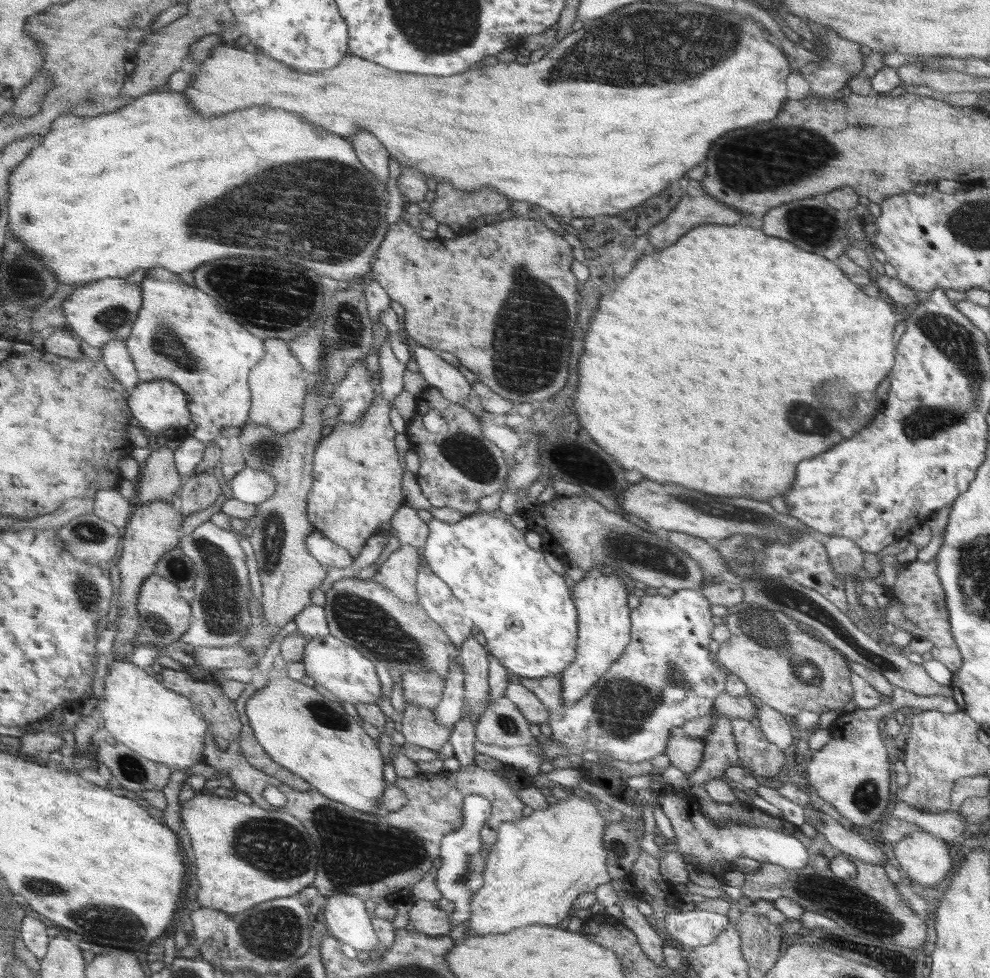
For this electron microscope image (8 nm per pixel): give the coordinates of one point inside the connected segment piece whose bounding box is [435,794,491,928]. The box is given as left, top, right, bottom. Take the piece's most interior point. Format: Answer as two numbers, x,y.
460,875

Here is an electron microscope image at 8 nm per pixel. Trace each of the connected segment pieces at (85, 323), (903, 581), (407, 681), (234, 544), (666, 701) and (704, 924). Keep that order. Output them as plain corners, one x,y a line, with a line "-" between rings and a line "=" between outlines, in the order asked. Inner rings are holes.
102,278
86,285
75,288
70,296
64,299
62,304
62,312
66,317
69,329
76,332
77,339
84,341
91,347
106,348
106,344
110,344
112,340
120,340
126,342
130,337
133,328
133,320
137,318
137,312
141,308
141,285
135,283
127,283
125,278
=
936,559
928,562
915,561
902,564
896,573
894,586
887,589
886,623
892,624
897,630
906,630
914,640
930,640
934,647
929,650
934,660
942,662
950,672
955,673
963,663
961,652
951,633
948,622
946,595
937,573
=
435,672
401,674
402,694
407,704
417,704
433,710
442,700
445,681
=
211,520
201,523
190,535
182,537
179,547
192,560
197,570
193,606
193,624
178,643
194,647
227,647
240,644
242,637
255,623
248,611
250,583
246,555
232,531
214,525
=
698,589
678,590
672,596
662,596
658,593
657,595
644,595
640,597
640,604
633,611
633,640
625,648
625,652
619,657
617,662
614,662
606,674
598,679
597,684
595,684
585,698
582,698
579,702
565,706
566,712
561,720
548,722
551,727
551,734
546,740
540,740
541,761
550,762
557,756
568,756
568,754
582,755
584,752
592,750
602,752
602,754
610,754
614,759
629,763
644,762
644,760
650,761
656,758
656,756
660,756
660,754
665,754
672,728
682,727
684,723
688,723
690,720
708,715
711,712
714,698
725,691
725,680
727,677
725,669
714,665
710,661
708,644
712,640
711,632
714,630
714,622
712,622
712,614
710,614
710,603
708,597
704,596
-
706,678
713,678
714,683
712,685
707,684
=
695,908
688,913
666,913
663,921
667,934
671,936
670,940
672,940
672,938
673,940
677,940
677,945
679,945
683,951
687,951
699,946
712,944
722,930
730,924
728,920
726,915

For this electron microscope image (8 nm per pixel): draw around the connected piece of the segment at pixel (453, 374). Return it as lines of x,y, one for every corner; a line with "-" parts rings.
413,344
411,350
421,376
430,387
438,389
448,401
458,405
472,398
472,387
456,367
420,344

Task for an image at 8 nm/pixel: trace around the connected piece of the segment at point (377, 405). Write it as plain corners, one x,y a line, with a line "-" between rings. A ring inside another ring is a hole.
376,395
374,404
366,410
364,418
354,425
336,425
318,445
318,456
314,456
314,492
310,492
310,524
334,544
345,548
355,559
360,556
366,540
388,522
394,512
402,506
402,468
398,462
398,452
394,448
394,427
388,418
390,406
385,398

